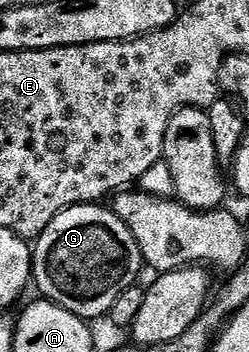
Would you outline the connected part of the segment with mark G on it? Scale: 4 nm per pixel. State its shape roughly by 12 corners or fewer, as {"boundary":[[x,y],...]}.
{"boundary":[[113,209],[60,212],[32,282],[77,318],[109,315],[144,270]]}

